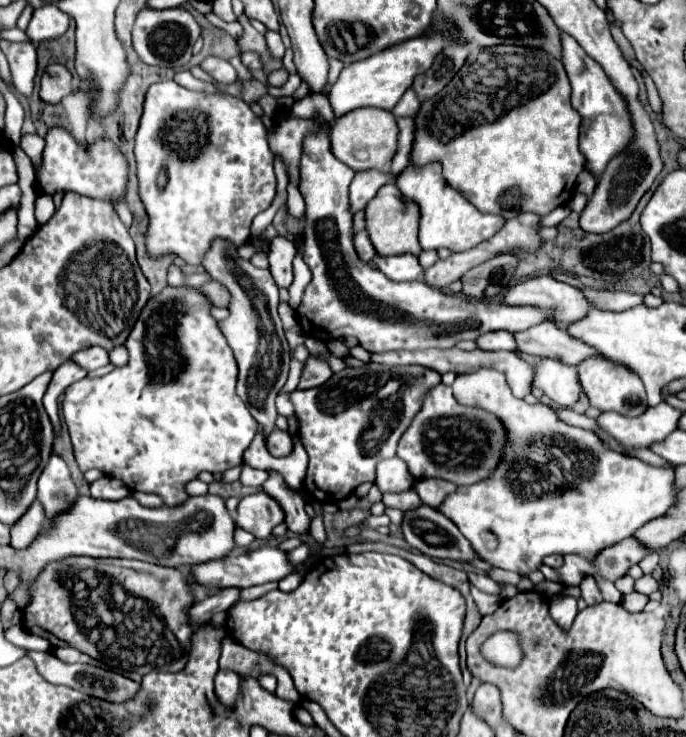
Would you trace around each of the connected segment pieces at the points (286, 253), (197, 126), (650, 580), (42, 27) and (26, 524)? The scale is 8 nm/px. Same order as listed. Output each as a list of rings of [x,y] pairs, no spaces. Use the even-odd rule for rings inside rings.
[[[275,236],[269,246],[269,270],[279,288],[289,288],[293,282],[293,258],[295,258],[295,244],[283,236]]]
[[[175,80],[157,82],[147,90],[135,160],[139,198],[149,222],[145,246],[153,260],[175,254],[201,266],[215,238],[245,244],[253,218],[271,206],[277,192],[267,128],[251,106],[233,96],[191,92]],[[161,170],[167,172],[163,190],[157,186]]]
[[[641,576],[637,582],[635,582],[635,590],[649,596],[653,592],[659,590],[659,582],[653,578],[653,576]]]
[[[43,4],[33,12],[33,18],[25,32],[35,44],[39,44],[57,40],[67,32],[67,28],[69,28],[69,16],[61,12],[55,4]]]
[[[35,500],[33,506],[29,508],[29,512],[25,512],[25,516],[11,528],[9,546],[15,550],[27,548],[37,538],[43,524],[45,524],[45,514],[41,512],[41,504],[37,504],[37,500]]]

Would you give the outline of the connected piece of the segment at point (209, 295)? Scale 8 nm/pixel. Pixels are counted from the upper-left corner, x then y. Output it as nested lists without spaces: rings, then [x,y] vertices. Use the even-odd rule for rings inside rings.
[[[209,280],[205,282],[201,288],[201,294],[213,304],[213,306],[227,306],[229,304],[229,292],[223,284],[215,282],[215,280]]]

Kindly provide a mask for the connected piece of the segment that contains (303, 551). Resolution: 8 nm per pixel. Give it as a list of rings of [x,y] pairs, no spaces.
[[[301,544],[291,552],[289,552],[289,559],[293,565],[303,563],[312,554],[311,547],[307,544]]]

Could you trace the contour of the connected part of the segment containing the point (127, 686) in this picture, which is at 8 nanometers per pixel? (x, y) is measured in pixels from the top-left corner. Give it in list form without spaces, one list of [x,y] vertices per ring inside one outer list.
[[[27,652],[27,656],[35,662],[37,672],[51,684],[65,684],[69,688],[75,688],[87,696],[93,698],[101,698],[107,702],[127,702],[139,688],[137,682],[133,682],[127,676],[121,676],[117,672],[105,670],[105,668],[97,668],[97,666],[87,666],[87,664],[63,664],[57,656],[53,656],[51,652]]]

